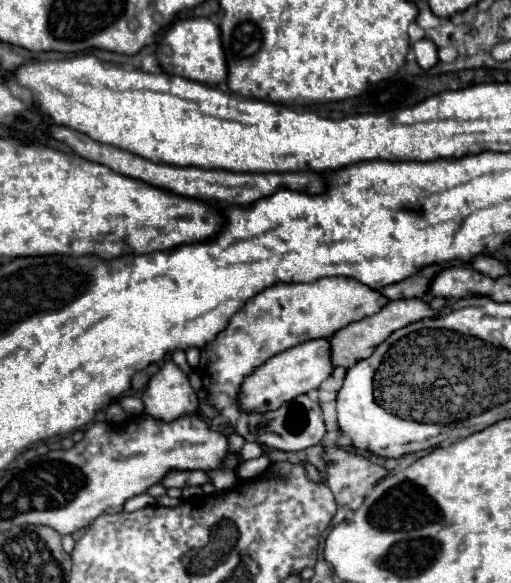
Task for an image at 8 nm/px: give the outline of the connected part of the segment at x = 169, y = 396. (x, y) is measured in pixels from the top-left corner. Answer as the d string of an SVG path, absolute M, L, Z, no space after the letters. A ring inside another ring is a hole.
M169 360L149 380L149 386L143 394L143 404L149 416L159 420L173 420L177 416L195 412L199 408L199 398L191 388L187 374Z

